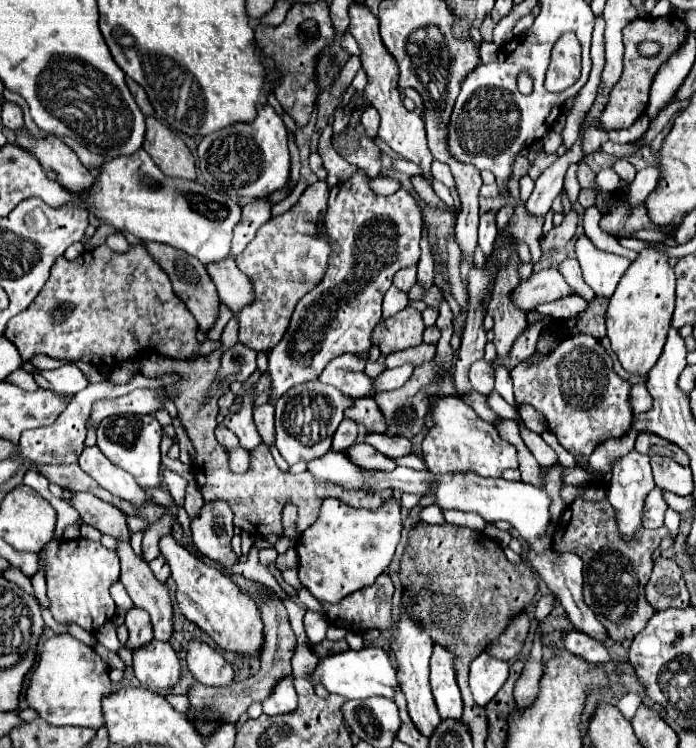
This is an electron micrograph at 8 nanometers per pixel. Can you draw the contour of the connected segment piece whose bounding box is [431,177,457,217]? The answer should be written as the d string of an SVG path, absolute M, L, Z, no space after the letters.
M431 177L431 185L433 185L433 191L452 209L453 217L455 217L457 213L454 210L454 199L450 190L445 185L441 185L437 179L433 179L433 177Z

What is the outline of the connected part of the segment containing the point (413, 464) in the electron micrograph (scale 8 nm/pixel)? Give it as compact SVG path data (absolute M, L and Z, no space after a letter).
M411 454L403 458L397 459L395 460L395 462L399 466L405 466L405 467L417 470L417 471L427 471L428 470L427 467L424 465L421 457L415 454Z

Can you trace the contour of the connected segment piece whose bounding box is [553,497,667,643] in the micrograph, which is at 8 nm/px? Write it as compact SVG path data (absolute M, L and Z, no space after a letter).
M581 497L565 507L555 527L553 547L557 551L573 551L583 559L583 599L599 617L607 633L619 643L625 637L633 639L655 613L645 599L645 585L653 569L651 555L659 549L659 543L665 535L667 527L641 529L633 543L625 543L621 535L617 535L617 521L613 515L613 507L609 507L609 501L587 501Z

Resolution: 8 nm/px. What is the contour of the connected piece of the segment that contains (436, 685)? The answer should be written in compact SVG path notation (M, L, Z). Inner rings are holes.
M435 643L431 655L431 689L441 717L461 721L463 701L455 679L453 657L455 655L449 649Z

